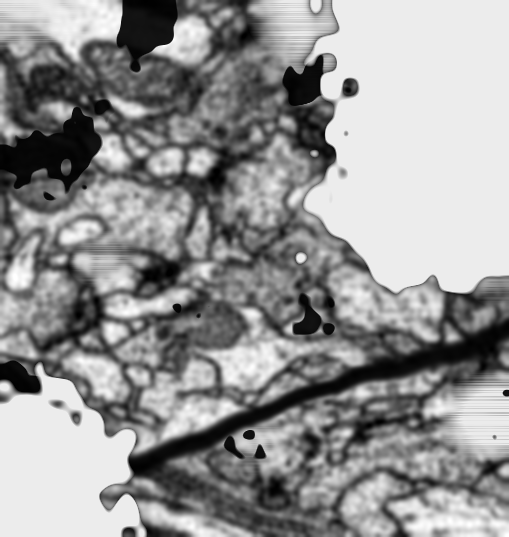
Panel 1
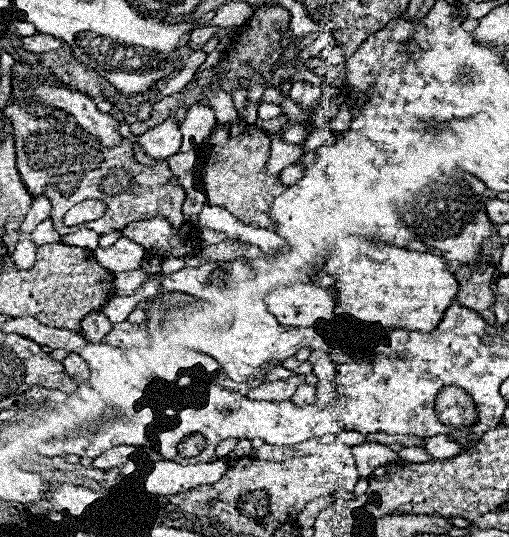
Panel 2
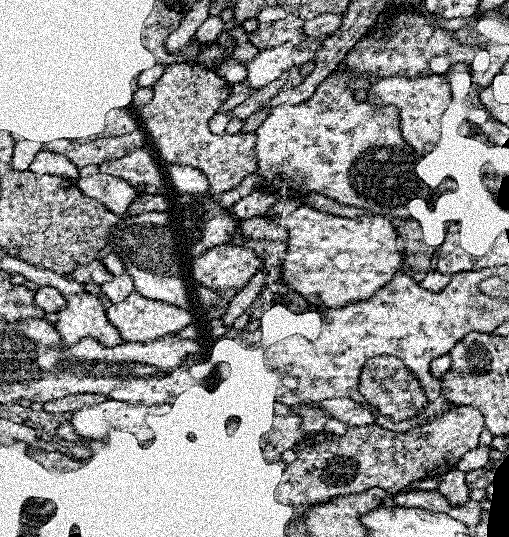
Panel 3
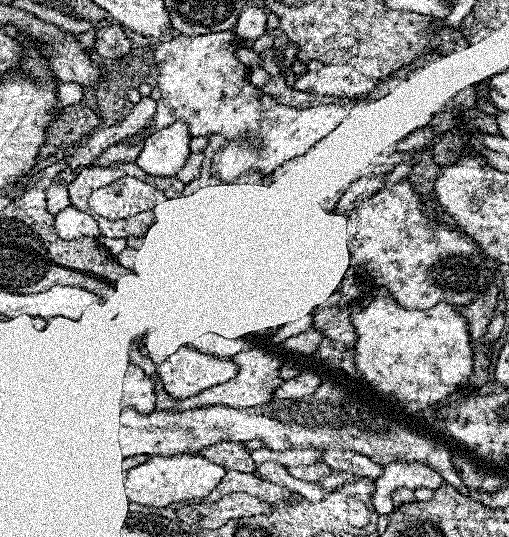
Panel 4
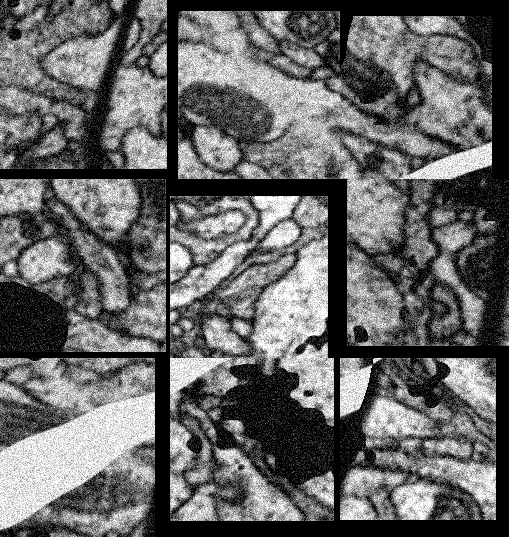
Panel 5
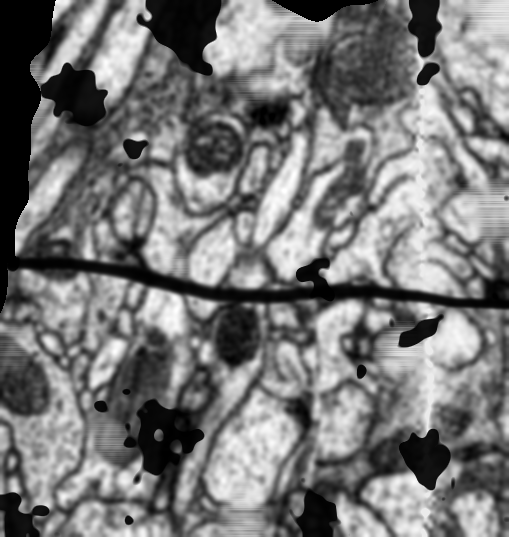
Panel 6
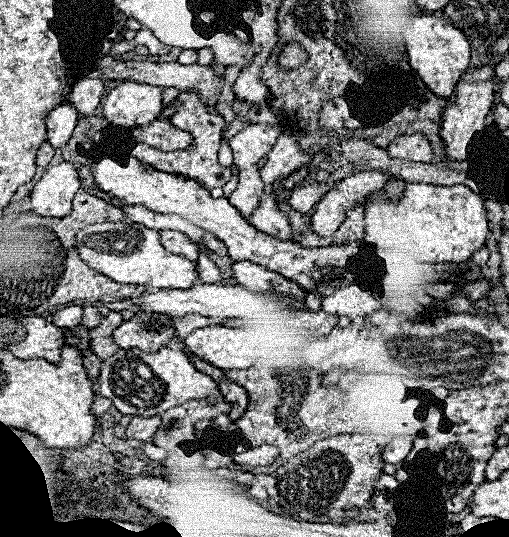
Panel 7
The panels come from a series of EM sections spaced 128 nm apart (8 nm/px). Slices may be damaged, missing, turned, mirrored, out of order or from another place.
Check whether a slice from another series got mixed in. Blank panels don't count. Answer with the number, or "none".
none

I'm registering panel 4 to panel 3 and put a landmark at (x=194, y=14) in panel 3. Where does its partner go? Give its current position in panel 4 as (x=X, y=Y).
(x=247, y=70)

